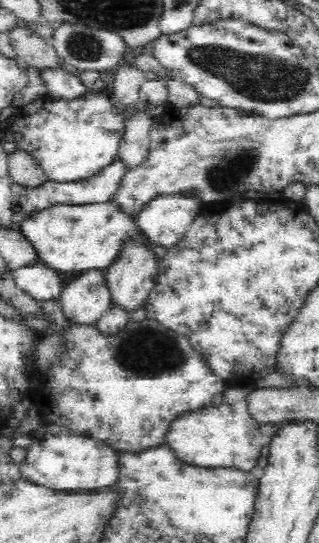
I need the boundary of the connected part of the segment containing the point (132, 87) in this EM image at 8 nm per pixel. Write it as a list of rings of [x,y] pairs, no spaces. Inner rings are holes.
[[[121,64],[114,75],[114,89],[110,99],[124,111],[131,111],[138,106],[139,91],[146,80],[146,73],[134,65]]]

